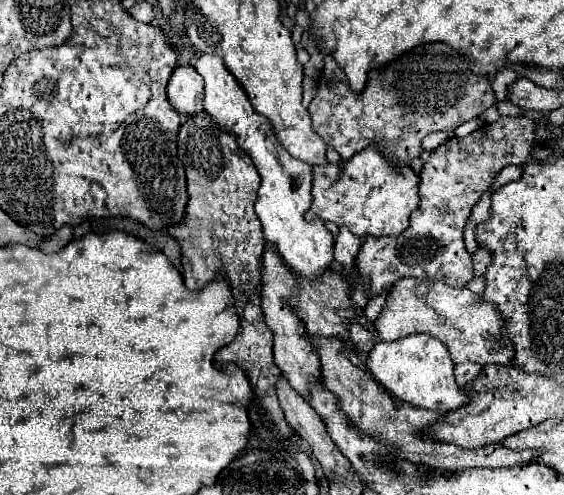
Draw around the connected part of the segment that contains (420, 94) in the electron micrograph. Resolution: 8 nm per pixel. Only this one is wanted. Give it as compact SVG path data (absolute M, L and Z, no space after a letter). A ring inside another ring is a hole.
M444 42L422 44L418 50L404 52L386 66L370 70L362 92L350 90L348 78L334 56L326 48L318 48L324 54L324 70L308 106L312 128L348 160L366 146L378 144L388 160L410 164L420 154L420 142L426 134L456 130L462 122L478 118L486 108L496 104L490 76L474 74L470 62Z

